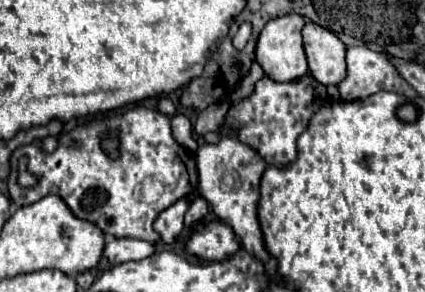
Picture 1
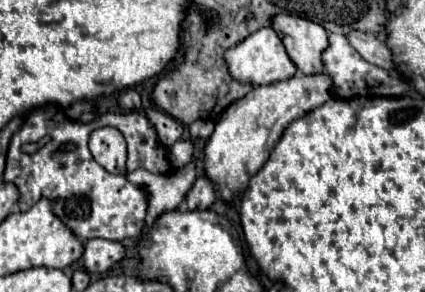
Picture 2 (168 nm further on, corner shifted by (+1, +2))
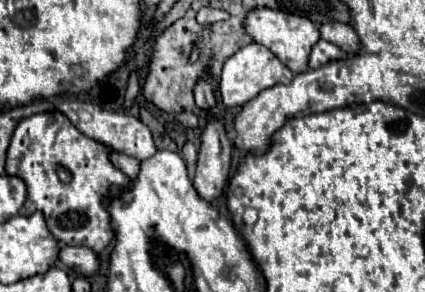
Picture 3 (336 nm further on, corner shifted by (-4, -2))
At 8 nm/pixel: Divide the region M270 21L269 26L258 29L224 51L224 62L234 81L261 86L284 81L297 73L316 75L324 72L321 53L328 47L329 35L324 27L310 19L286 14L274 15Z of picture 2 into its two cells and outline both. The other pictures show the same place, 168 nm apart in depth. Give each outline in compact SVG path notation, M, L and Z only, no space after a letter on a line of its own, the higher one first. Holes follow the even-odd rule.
M286 14L274 15L270 21L269 26L280 37L298 73L316 75L324 72L321 53L328 47L329 35L324 27L310 19Z
M270 26L258 29L240 43L226 49L223 58L230 77L237 83L252 86L271 85L298 73L296 65L288 58L280 37Z

